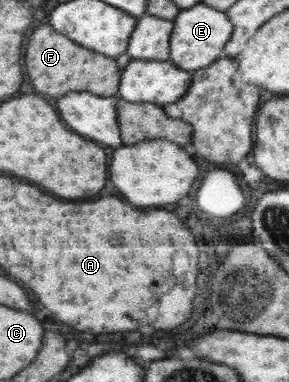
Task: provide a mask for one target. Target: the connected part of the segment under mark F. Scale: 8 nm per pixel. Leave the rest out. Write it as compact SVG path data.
M50 25L38 27L28 39L28 75L36 91L60 99L72 91L86 91L98 96L117 95L118 85L122 83L120 71L112 57L96 53L95 50L78 45L71 38L56 33Z

